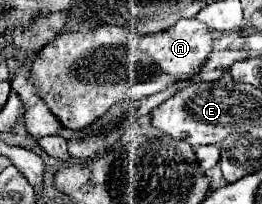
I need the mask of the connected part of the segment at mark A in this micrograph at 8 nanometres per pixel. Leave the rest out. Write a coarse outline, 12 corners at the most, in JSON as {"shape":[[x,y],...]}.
{"shape":[[105,24],[43,46],[29,80],[63,128],[191,82],[209,28]]}

